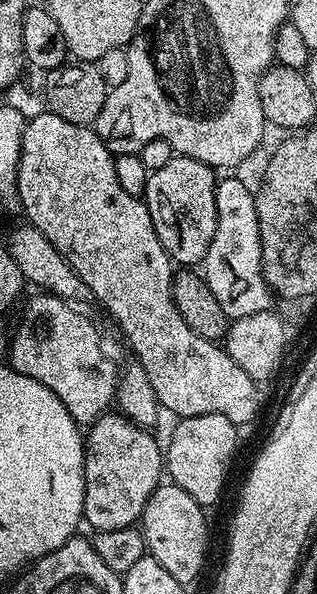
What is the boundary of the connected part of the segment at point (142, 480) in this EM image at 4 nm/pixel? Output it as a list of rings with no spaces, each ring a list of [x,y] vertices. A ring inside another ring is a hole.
[[[120,412],[102,414],[88,427],[84,439],[84,521],[90,522],[94,531],[134,525],[140,519],[155,488],[162,485],[162,446],[156,443],[154,435],[148,429],[138,426]]]

